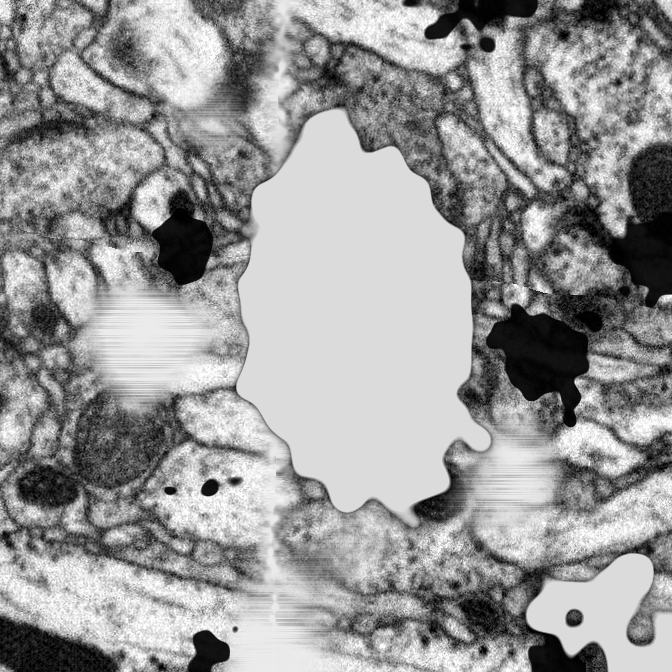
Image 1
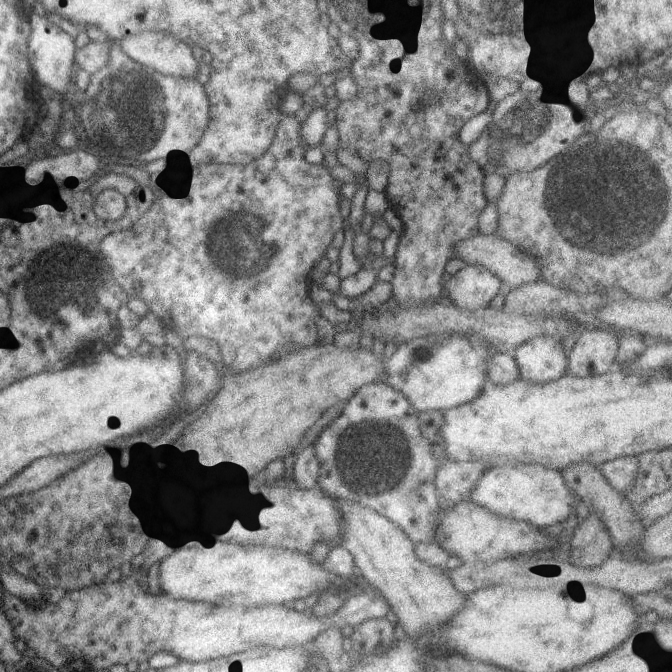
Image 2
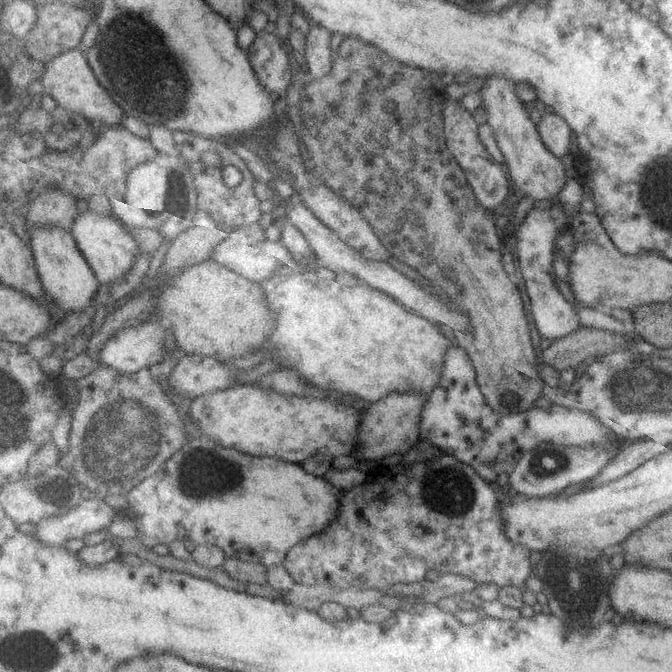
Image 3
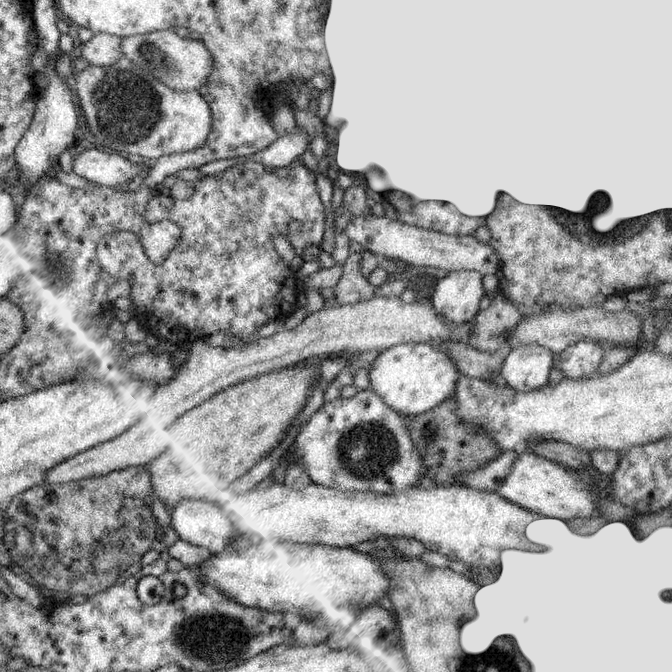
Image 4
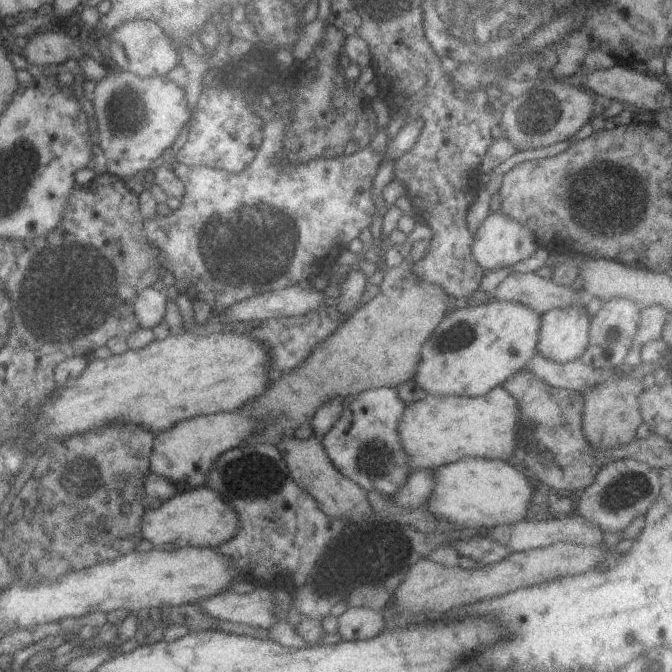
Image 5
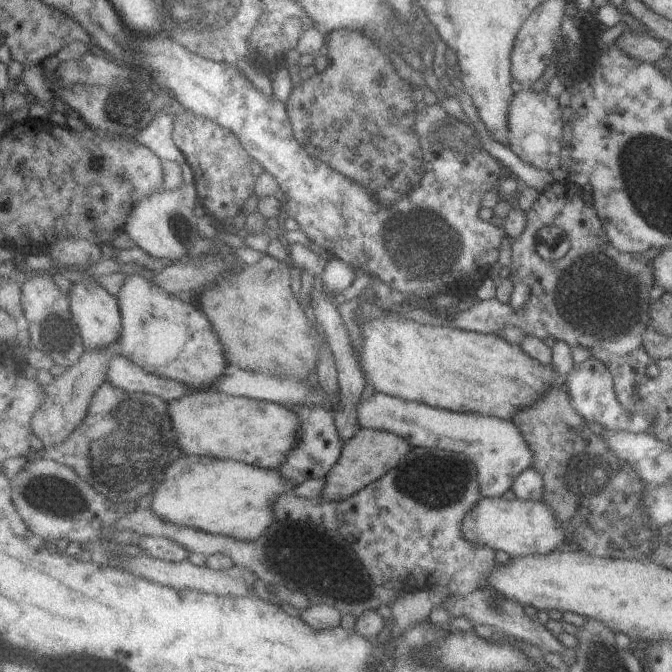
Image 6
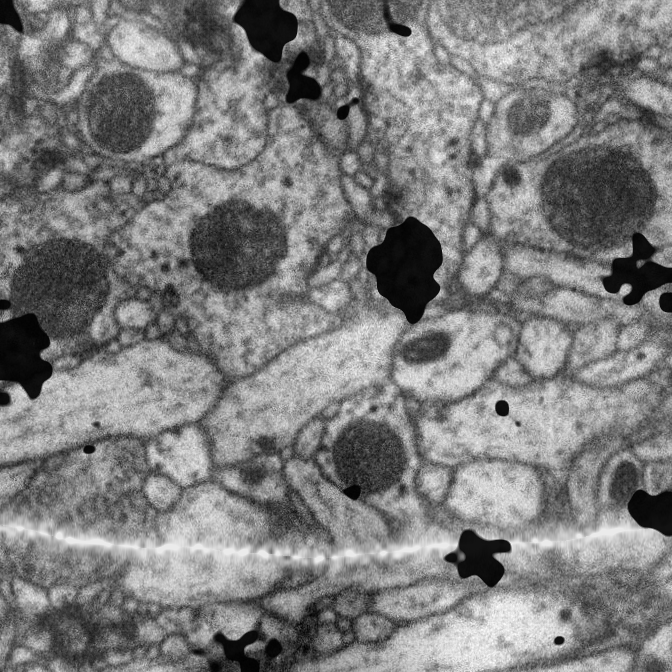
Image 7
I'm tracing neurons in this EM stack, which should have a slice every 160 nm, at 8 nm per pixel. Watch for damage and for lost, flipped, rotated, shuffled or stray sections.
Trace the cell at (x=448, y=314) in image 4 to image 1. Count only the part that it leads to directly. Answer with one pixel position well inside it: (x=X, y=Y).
(x=164, y=203)

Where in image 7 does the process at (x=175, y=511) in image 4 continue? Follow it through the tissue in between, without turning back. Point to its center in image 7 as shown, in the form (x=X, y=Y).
(x=161, y=493)

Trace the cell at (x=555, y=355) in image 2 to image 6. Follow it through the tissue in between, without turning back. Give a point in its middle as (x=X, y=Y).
(x=97, y=313)

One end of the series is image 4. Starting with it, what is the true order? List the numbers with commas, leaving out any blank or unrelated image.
4, 2, 7, 5, 6, 1, 3

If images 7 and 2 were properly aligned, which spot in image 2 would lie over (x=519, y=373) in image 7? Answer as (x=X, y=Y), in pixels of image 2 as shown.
(x=526, y=373)

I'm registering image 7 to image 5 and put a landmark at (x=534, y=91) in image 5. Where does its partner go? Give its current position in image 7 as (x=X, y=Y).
(x=527, y=91)

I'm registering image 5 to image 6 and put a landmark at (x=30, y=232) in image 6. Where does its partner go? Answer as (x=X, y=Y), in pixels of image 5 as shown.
(x=641, y=232)

